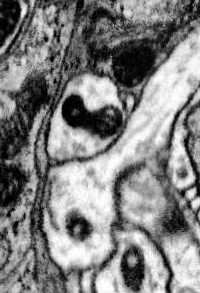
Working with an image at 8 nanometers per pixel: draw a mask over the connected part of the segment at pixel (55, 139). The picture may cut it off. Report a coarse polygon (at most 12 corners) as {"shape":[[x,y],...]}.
{"shape":[[73,75],[55,103],[53,163],[89,159],[123,131],[109,75]]}

